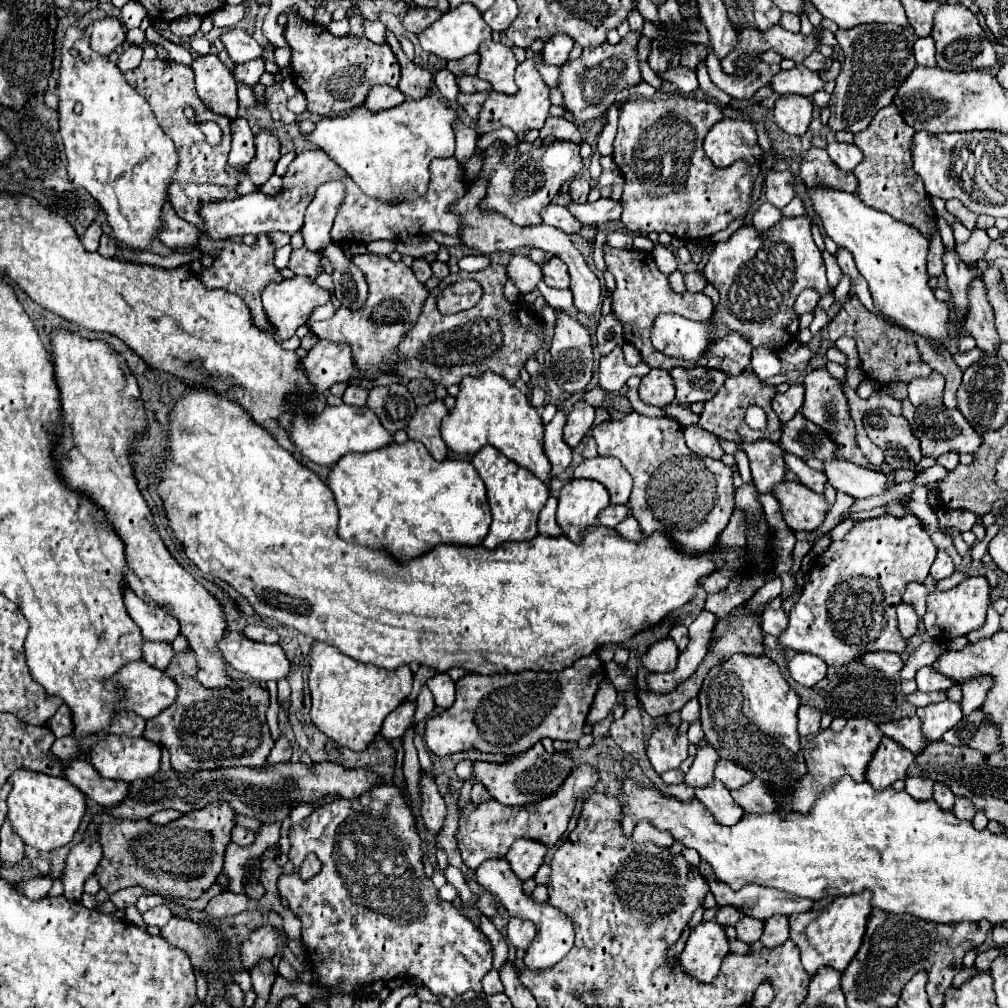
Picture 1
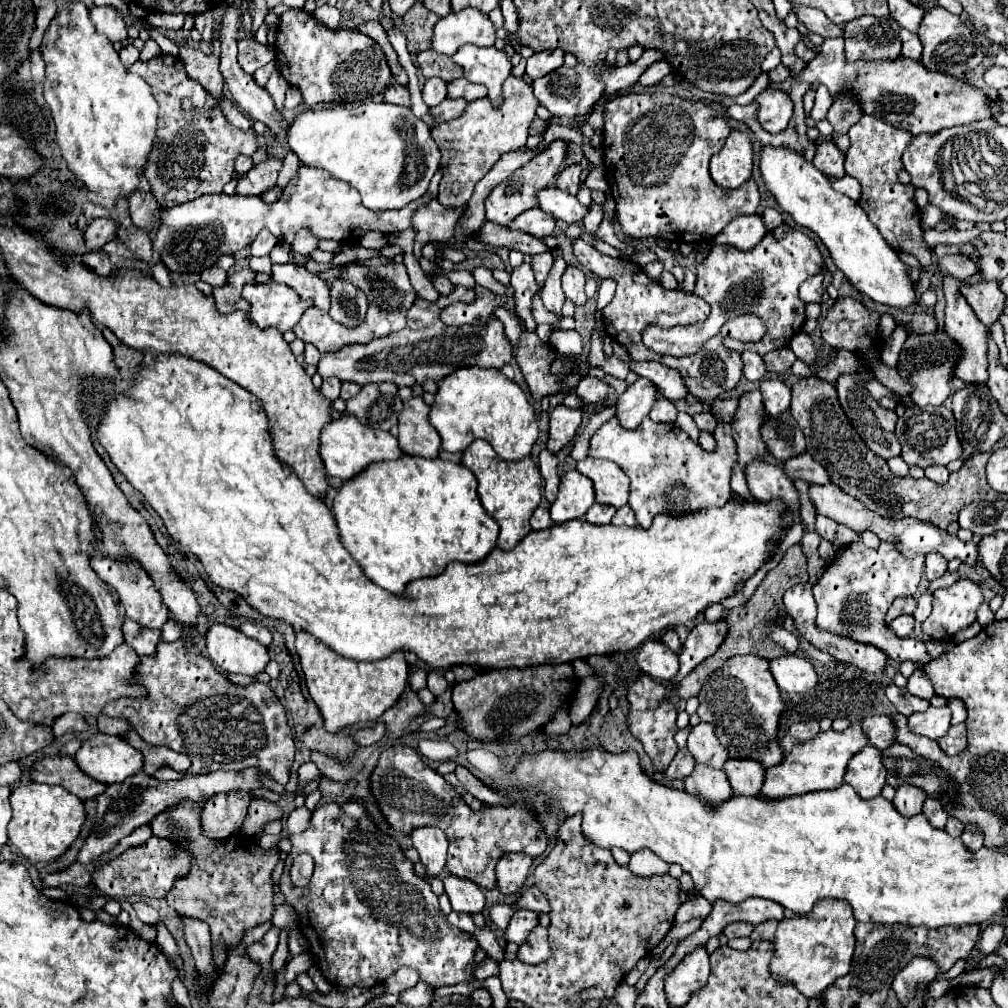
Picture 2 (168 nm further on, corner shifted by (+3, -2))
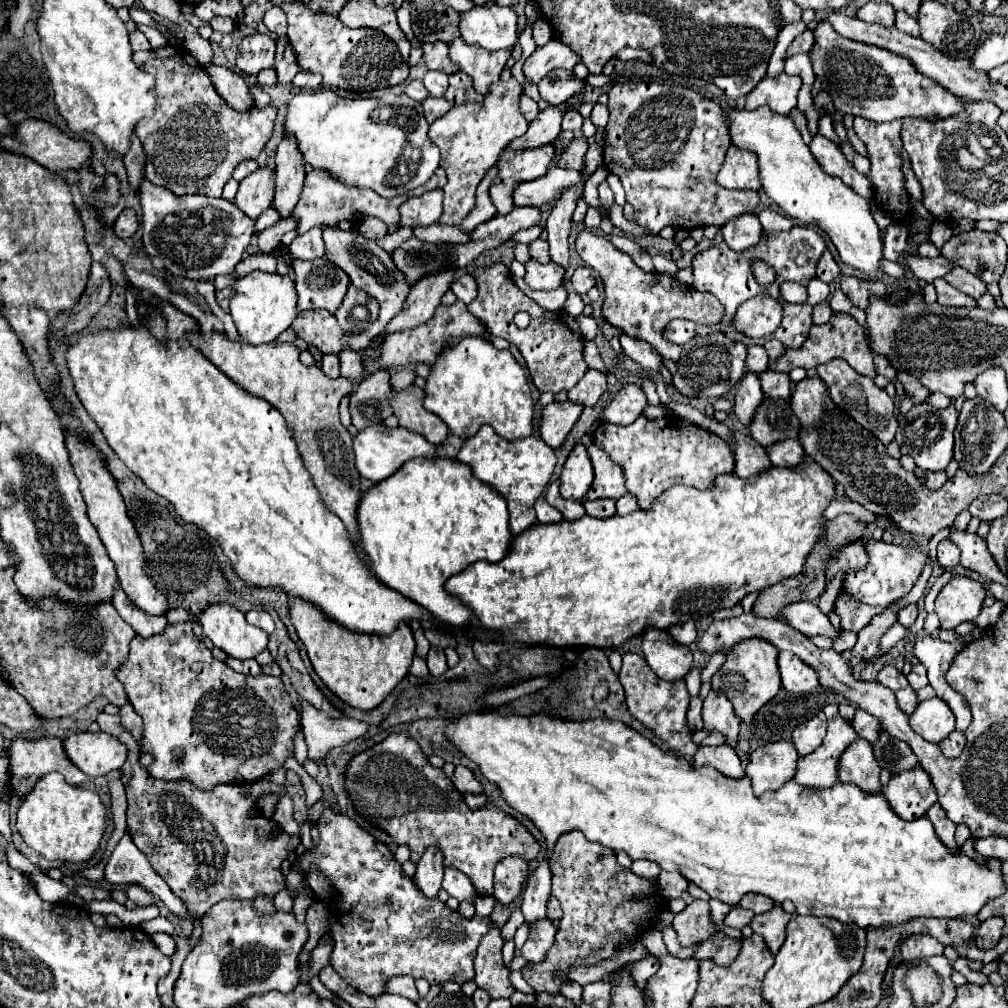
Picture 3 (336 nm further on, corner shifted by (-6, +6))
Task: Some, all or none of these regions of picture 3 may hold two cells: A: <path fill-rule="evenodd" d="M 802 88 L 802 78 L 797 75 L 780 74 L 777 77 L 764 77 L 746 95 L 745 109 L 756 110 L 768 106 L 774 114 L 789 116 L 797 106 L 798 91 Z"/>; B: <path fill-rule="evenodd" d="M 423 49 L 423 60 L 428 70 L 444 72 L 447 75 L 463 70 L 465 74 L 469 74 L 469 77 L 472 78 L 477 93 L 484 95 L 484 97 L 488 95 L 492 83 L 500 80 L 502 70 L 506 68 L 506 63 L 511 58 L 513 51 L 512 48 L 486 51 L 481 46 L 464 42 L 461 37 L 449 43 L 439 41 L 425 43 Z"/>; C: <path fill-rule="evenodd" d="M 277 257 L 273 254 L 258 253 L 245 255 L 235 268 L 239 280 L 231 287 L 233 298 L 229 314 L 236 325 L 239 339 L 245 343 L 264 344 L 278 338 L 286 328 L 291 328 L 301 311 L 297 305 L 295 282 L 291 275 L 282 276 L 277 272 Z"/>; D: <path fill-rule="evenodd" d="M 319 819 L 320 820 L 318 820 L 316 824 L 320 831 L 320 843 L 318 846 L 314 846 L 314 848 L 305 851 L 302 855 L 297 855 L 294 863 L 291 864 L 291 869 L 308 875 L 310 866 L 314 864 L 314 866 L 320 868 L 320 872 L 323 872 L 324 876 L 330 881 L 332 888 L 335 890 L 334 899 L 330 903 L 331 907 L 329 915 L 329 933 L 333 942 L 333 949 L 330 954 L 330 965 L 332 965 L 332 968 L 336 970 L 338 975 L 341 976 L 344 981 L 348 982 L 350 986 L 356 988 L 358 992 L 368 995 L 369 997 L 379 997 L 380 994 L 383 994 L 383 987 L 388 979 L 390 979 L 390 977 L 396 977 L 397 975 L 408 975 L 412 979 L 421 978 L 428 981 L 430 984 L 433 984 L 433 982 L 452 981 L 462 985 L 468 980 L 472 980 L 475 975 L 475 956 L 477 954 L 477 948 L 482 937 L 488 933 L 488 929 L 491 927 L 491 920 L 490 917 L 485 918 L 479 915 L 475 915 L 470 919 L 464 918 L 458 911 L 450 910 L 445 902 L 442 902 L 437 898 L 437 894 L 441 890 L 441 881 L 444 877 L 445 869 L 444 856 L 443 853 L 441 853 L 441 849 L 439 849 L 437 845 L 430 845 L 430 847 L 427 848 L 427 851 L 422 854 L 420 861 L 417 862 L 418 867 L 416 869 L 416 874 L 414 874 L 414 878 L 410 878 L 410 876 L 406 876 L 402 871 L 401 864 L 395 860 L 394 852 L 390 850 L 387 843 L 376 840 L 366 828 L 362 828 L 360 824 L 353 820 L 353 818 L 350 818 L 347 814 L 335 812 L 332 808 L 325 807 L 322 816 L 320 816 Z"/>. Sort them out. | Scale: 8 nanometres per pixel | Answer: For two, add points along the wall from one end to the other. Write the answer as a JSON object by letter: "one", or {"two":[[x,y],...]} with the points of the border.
{"A":"one","B":{"two":[[449,43],[448,56],[461,69]]},"C":{"two":[[276,272],[253,270],[239,279]]},"D":{"two":[[414,878],[413,882],[415,885],[427,897],[436,897]]}}

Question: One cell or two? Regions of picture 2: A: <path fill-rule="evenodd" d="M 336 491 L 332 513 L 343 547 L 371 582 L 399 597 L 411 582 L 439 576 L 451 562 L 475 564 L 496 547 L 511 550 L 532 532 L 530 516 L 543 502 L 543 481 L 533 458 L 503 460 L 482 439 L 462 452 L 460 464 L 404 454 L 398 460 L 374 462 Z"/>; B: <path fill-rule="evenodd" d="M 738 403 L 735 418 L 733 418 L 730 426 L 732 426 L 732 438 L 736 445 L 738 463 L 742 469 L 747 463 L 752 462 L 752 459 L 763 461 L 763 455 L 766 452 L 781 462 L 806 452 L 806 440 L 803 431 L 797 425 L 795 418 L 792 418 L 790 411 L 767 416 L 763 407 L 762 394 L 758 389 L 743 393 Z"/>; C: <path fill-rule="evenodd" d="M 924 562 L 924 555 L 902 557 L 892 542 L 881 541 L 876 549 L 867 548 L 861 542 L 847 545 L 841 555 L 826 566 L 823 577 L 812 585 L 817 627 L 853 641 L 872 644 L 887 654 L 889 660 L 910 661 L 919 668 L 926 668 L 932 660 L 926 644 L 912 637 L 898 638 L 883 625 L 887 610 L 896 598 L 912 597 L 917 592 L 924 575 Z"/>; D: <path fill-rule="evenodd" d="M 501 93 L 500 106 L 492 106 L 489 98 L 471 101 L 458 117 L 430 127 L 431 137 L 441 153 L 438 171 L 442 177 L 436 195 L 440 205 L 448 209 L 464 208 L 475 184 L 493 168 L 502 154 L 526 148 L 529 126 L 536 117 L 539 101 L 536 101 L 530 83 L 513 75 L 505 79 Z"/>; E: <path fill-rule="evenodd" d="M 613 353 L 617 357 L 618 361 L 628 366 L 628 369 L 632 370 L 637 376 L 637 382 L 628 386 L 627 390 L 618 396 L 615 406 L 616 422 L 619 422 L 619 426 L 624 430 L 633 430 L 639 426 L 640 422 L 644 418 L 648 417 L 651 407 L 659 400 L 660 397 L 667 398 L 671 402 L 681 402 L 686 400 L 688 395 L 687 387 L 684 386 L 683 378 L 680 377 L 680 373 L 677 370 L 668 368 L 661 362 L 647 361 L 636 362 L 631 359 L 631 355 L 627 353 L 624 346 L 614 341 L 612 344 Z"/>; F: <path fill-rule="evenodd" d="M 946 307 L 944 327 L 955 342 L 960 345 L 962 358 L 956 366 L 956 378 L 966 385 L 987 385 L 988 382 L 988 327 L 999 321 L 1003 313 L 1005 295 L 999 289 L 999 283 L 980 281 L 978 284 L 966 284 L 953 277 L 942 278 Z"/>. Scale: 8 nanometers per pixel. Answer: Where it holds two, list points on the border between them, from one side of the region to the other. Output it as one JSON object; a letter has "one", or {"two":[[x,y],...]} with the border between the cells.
{"A":{"two":[[460,464],[474,476],[480,504],[499,528],[496,546]]},"B":{"two":[[766,415],[759,427],[759,436],[767,451]]},"C":"one","D":"one","E":{"two":[[640,377],[644,377],[657,390],[660,396]]},"F":{"two":[[965,282],[958,288],[958,291],[964,297],[974,315],[988,326]]}}

